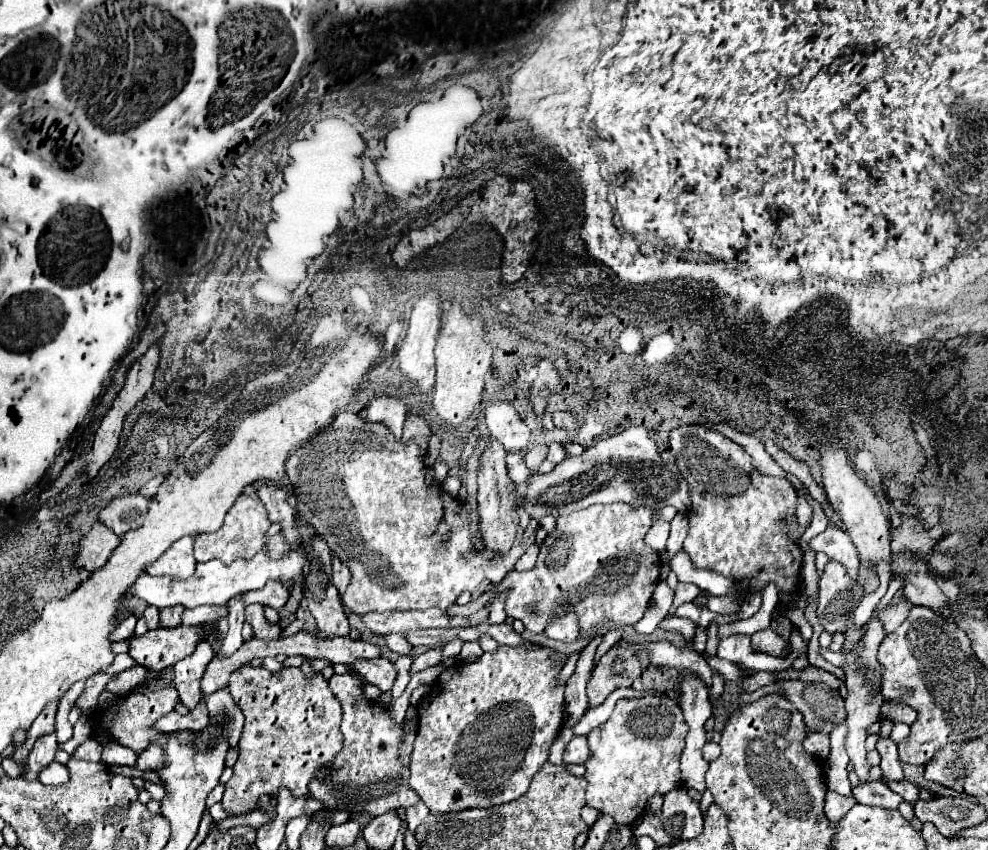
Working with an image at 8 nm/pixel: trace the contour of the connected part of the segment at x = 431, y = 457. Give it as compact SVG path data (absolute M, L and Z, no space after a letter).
M432 434L430 442L428 442L428 458L426 458L428 466L434 464L434 460L438 458L438 454L440 454L440 438L438 438L438 434Z

